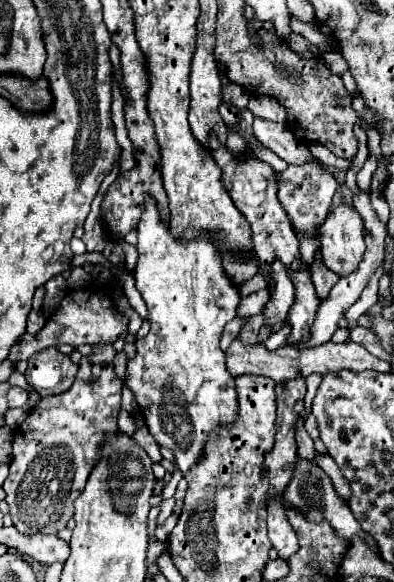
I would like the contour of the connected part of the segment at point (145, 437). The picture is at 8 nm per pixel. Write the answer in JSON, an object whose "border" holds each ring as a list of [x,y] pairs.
{"border":[[[135,417],[135,419],[137,419],[137,433],[135,433],[135,441],[137,441],[145,451],[147,451],[147,455],[151,457],[153,463],[159,463],[159,461],[163,459],[163,455],[161,455],[161,451],[159,451],[157,441],[155,441],[155,439],[151,437],[151,433],[147,431],[143,419],[141,419],[141,417]]]}

